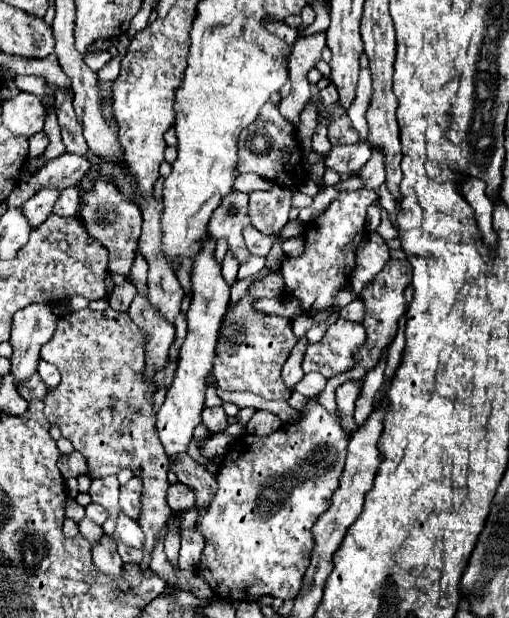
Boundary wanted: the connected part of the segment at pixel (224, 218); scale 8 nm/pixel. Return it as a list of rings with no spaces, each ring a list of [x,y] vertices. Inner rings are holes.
[[[231,192],[227,194],[227,198],[223,198],[223,202],[219,204],[219,208],[213,212],[211,220],[209,220],[209,232],[215,238],[227,238],[229,240],[229,250],[241,260],[245,262],[249,258],[249,252],[243,244],[243,228],[249,224],[249,214],[247,214],[247,194],[241,192]]]

